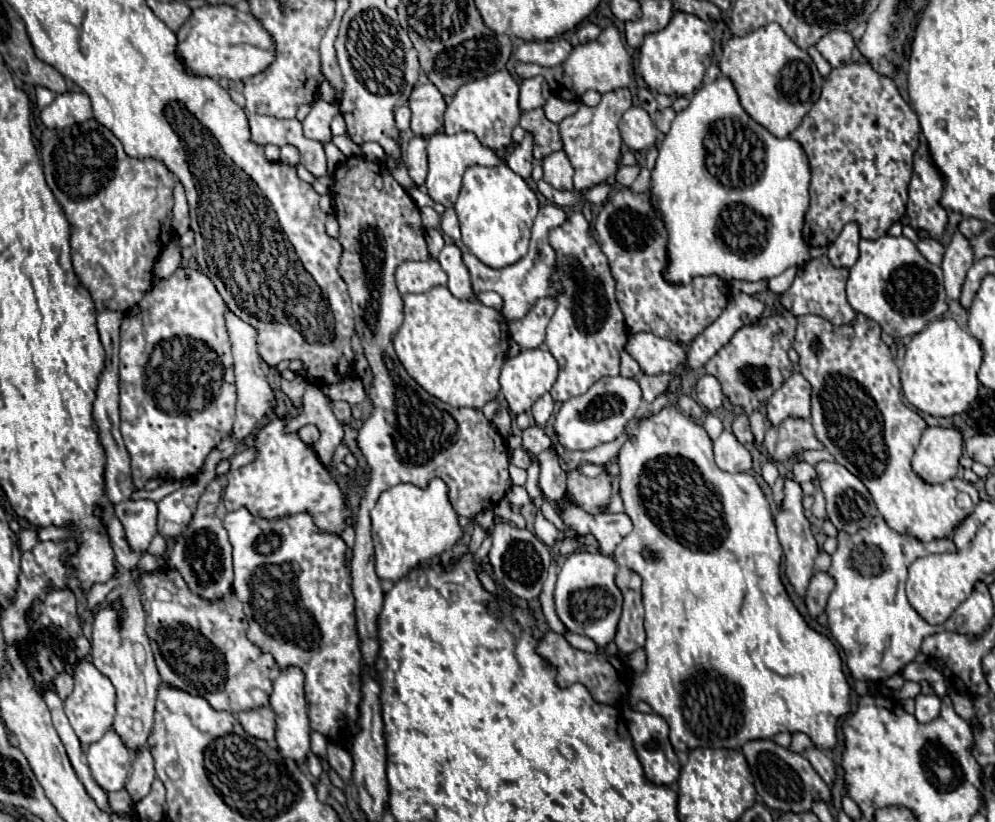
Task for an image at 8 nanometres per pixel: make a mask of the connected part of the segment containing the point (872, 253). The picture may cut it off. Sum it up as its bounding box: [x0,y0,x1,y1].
[847,234,949,338]

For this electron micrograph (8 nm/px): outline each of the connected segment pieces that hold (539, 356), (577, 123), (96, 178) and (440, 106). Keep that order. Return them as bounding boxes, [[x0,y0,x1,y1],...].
[[501,348,557,414],[559,88,631,190],[41,118,173,312],[409,82,445,138]]

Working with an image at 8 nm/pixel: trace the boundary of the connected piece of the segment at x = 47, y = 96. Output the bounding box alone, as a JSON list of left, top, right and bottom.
[37,86,55,110]

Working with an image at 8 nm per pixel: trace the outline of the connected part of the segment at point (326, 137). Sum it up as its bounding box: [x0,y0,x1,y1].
[303,100,339,144]

